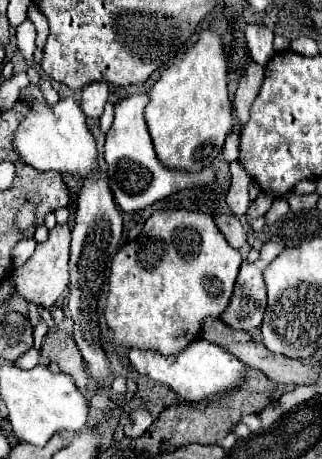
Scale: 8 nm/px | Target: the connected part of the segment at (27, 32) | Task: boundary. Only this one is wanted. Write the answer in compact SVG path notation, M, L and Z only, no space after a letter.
M24 20L18 28L16 28L16 44L22 52L22 56L29 62L34 60L34 50L36 50L36 28L32 24L32 20Z

